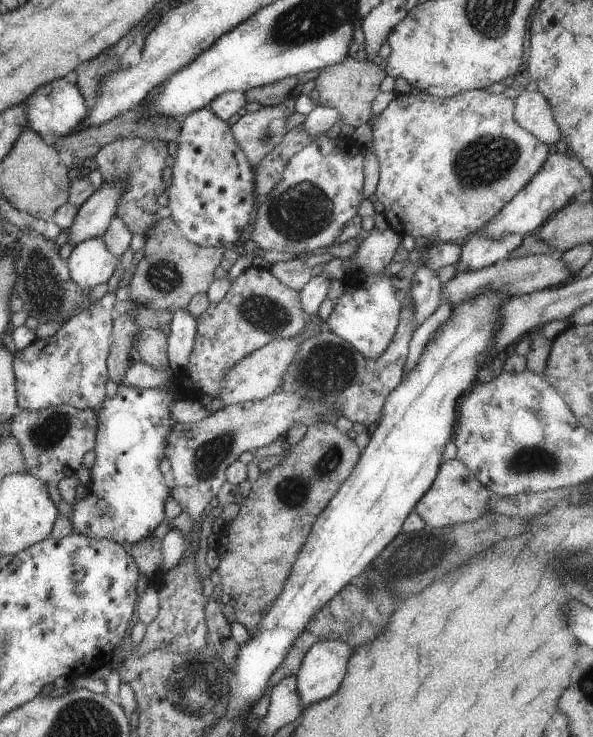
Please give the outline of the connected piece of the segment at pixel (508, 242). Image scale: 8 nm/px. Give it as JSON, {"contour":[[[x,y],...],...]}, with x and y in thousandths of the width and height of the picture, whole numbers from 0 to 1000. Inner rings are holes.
{"contour":[[[804,315],[788,324],[786,331],[779,331],[769,370],[808,366],[853,353],[857,345],[875,336],[884,324],[884,320],[872,316],[855,316],[843,324],[826,324]]]}

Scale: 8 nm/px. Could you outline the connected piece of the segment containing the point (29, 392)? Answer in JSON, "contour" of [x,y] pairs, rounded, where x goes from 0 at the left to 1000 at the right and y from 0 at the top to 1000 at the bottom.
{"contour":[[[201,388],[172,407],[121,427],[91,456],[64,459],[39,475],[22,478],[30,555],[64,558],[84,551],[116,550],[128,555],[162,556],[180,540],[180,484],[196,431],[194,398],[199,392]]]}

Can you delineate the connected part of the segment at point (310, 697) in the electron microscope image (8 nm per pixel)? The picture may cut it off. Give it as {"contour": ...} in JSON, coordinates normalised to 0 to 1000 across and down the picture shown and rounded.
{"contour":[[[568,864],[530,874],[511,891],[499,917],[501,942],[513,961],[560,944],[583,915],[590,877]]]}

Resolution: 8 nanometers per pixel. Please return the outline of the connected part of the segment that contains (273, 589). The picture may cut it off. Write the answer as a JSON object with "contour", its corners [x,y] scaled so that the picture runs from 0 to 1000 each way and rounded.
{"contour":[[[538,571],[519,577],[519,585],[503,602],[484,605],[481,621],[472,630],[457,638],[437,640],[435,649],[425,654],[425,668],[405,681],[405,695],[386,708],[388,722],[381,722],[368,733],[363,744],[371,754],[371,768],[366,773],[374,782],[374,798],[381,810],[391,807],[400,844],[415,851],[422,863],[427,864],[433,859],[442,833],[454,826],[455,820],[474,803],[486,773],[492,771],[492,763],[499,760],[499,752],[513,738],[516,727],[523,725],[533,700],[553,685],[570,662],[594,642],[607,619],[609,611],[599,597],[573,586],[563,573]]]}

